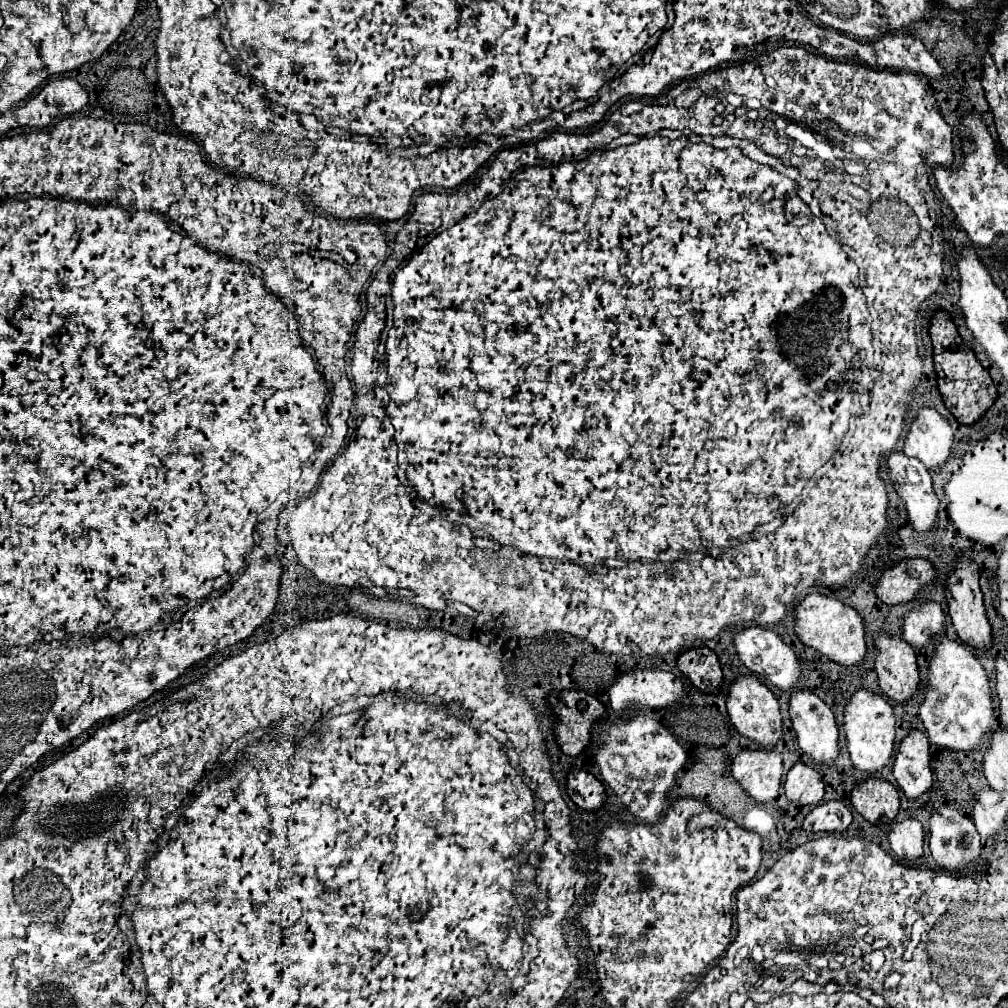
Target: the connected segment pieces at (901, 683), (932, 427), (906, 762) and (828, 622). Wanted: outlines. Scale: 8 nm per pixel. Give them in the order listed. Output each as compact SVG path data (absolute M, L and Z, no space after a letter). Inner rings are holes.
M878 636L874 644L880 650L876 656L876 672L882 692L894 702L906 704L920 688L914 648L898 636Z
M934 408L918 412L904 444L904 454L918 458L926 468L944 466L950 458L954 432L944 416Z
M922 732L908 734L898 752L894 762L894 778L906 798L916 800L932 788L932 766L930 766L930 744Z
M810 594L806 596L798 608L796 608L796 634L806 644L816 648L818 652L826 654L830 660L842 664L842 666L860 666L868 654L868 644L864 640L866 624L860 612L854 608L826 598L822 594Z

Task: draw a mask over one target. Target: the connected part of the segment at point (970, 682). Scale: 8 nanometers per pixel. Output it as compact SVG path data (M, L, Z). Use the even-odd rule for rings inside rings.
M940 638L928 666L928 688L920 704L920 718L932 744L952 752L972 752L988 742L988 732L996 726L996 708L984 668L964 644Z

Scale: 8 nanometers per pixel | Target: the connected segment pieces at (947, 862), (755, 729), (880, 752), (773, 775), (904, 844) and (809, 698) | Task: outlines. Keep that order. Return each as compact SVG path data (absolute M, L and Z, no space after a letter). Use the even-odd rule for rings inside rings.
M944 806L942 810L934 812L930 818L930 850L938 868L948 872L960 872L968 866L974 866L980 860L980 852L982 852L980 834L972 824L972 820L962 816L958 810Z
M740 676L728 690L728 716L734 728L760 746L776 746L782 742L782 712L774 694L756 678Z
M856 690L844 712L844 734L848 742L848 752L856 770L868 776L876 776L894 754L894 714L892 706L878 694L870 690Z
M742 750L732 762L732 776L756 802L772 802L782 778L782 756L774 750Z
M904 820L890 824L888 840L890 848L902 862L906 862L906 858L914 862L924 854L924 830L918 820Z
M798 690L790 696L790 718L792 726L798 736L798 744L804 754L808 754L810 760L816 760L820 764L828 764L832 760L838 760L840 756L840 740L838 740L838 722L834 712L826 702L822 702L816 694Z

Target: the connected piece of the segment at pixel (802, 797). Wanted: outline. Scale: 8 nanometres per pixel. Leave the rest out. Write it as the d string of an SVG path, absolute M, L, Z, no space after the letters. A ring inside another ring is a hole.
M798 762L790 768L784 790L790 802L798 802L800 806L816 806L822 802L824 782L814 768Z

